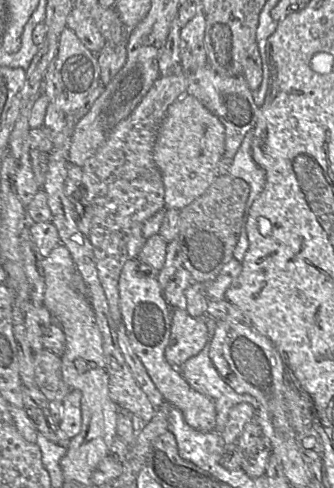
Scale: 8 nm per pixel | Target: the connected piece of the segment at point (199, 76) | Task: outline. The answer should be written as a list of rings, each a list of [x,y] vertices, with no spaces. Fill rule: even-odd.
[[[204,66],[193,72],[188,72],[186,94],[197,98],[221,121],[225,129],[224,156],[233,161],[245,136],[252,130],[257,119],[258,107],[248,83],[241,75],[223,76],[214,72],[209,66]]]

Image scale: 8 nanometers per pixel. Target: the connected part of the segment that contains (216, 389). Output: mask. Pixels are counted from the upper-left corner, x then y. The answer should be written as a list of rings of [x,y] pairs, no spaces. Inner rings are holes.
[[[208,344],[184,363],[181,373],[192,389],[213,400],[216,410],[215,430],[220,433],[235,405],[246,402],[255,407],[254,398],[236,393],[219,374],[209,357]]]

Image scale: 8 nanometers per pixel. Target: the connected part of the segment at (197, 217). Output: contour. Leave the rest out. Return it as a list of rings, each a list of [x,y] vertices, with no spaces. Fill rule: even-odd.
[[[229,174],[217,177],[208,189],[191,204],[179,211],[179,238],[182,251],[182,267],[191,275],[194,283],[212,281],[233,259],[233,252],[245,231],[247,218],[247,200],[250,186],[241,178]]]

